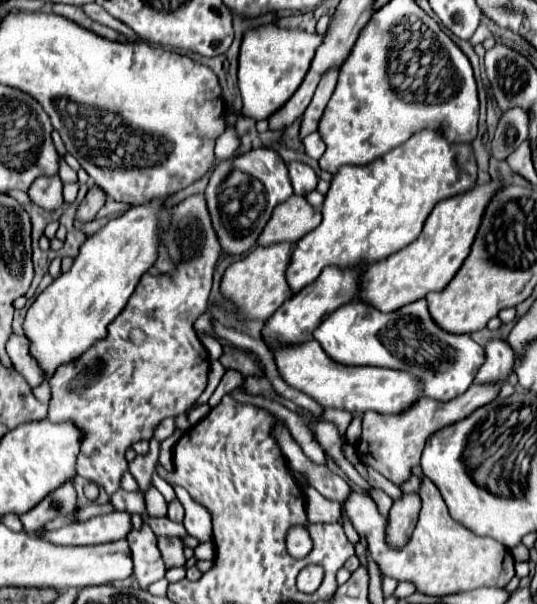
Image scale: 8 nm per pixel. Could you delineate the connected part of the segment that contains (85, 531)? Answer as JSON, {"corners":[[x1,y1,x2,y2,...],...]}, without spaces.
{"corners":[[114,511,92,517,84,523,68,525,58,531,50,531,44,539,56,545,100,545,128,537,132,531,132,515,126,511]]}

